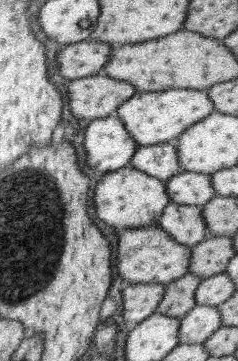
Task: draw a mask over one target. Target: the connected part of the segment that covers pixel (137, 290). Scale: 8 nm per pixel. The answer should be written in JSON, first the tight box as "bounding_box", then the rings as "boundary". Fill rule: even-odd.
{"bounding_box":[122,284,165,326],"boundary":[[[127,284],[122,290],[124,321],[134,326],[155,313],[165,295],[165,284]]]}

